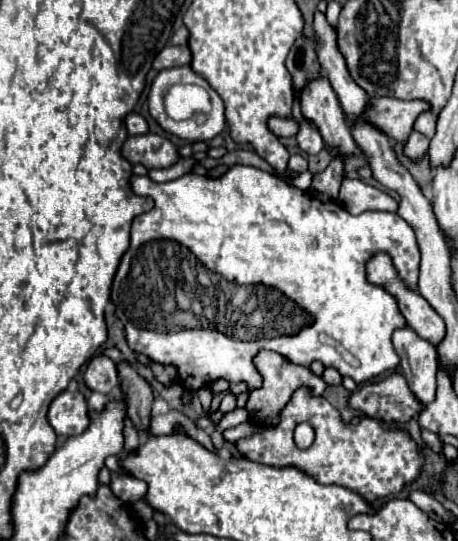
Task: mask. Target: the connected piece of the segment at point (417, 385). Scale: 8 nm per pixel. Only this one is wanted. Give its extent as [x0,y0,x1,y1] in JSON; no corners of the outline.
[393,327,437,403]

